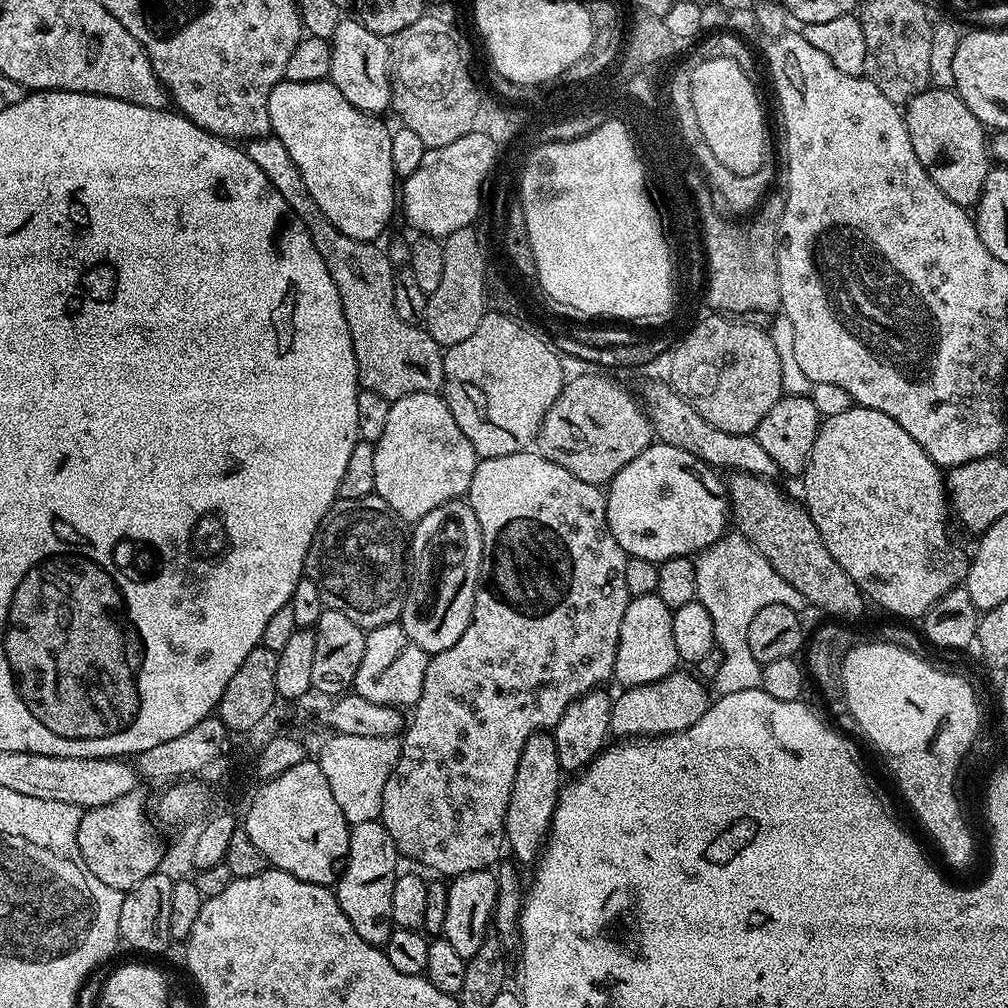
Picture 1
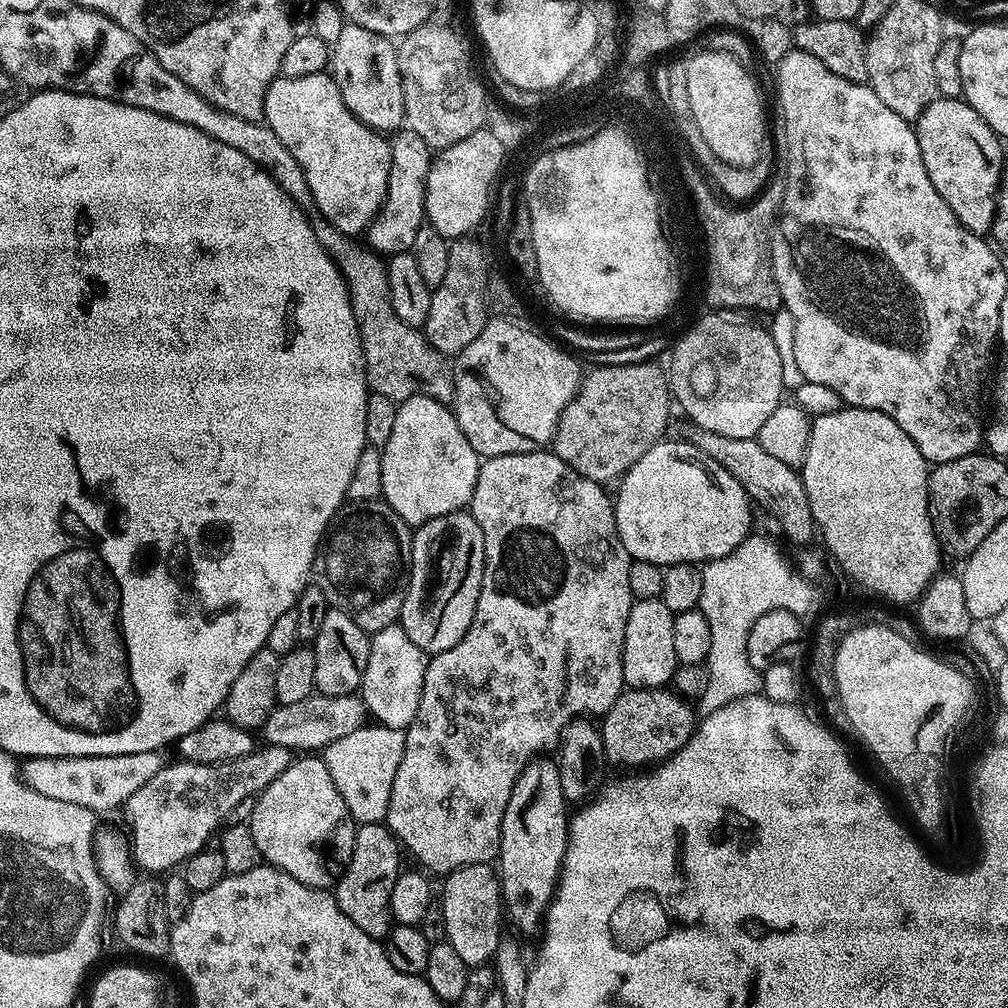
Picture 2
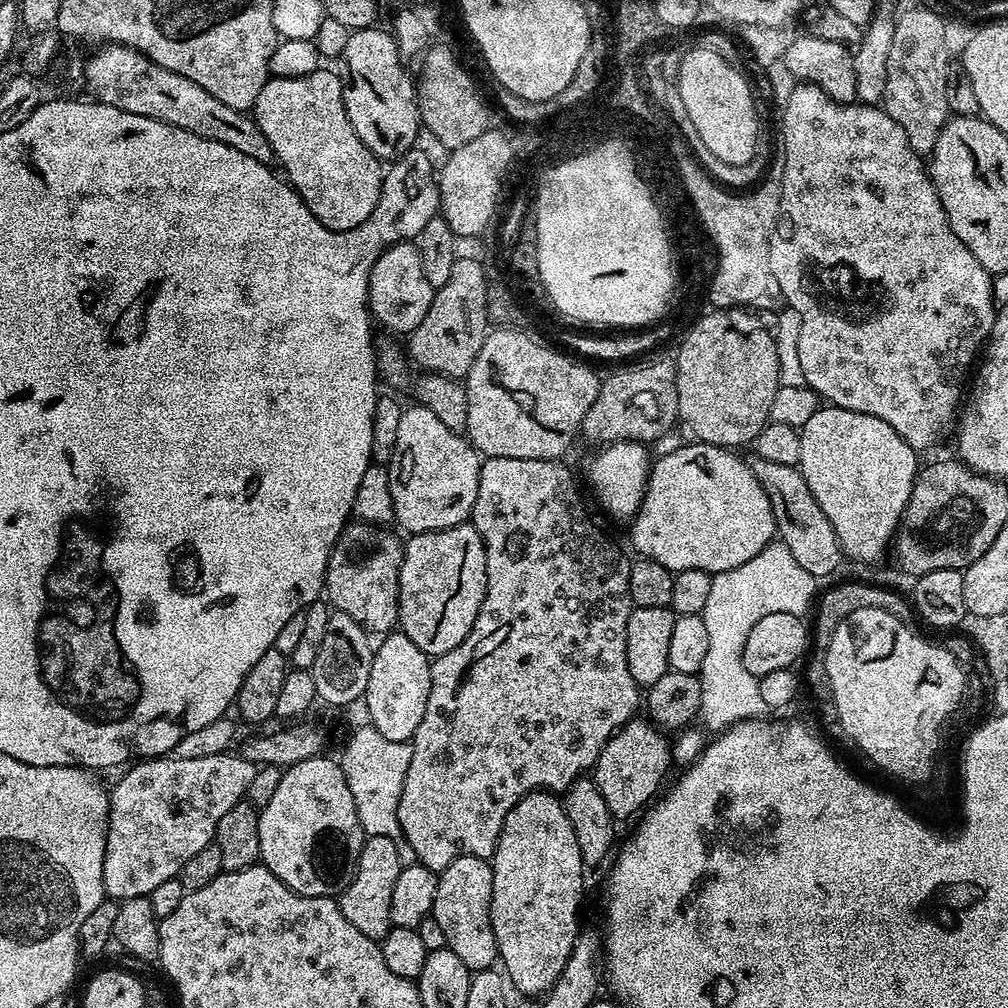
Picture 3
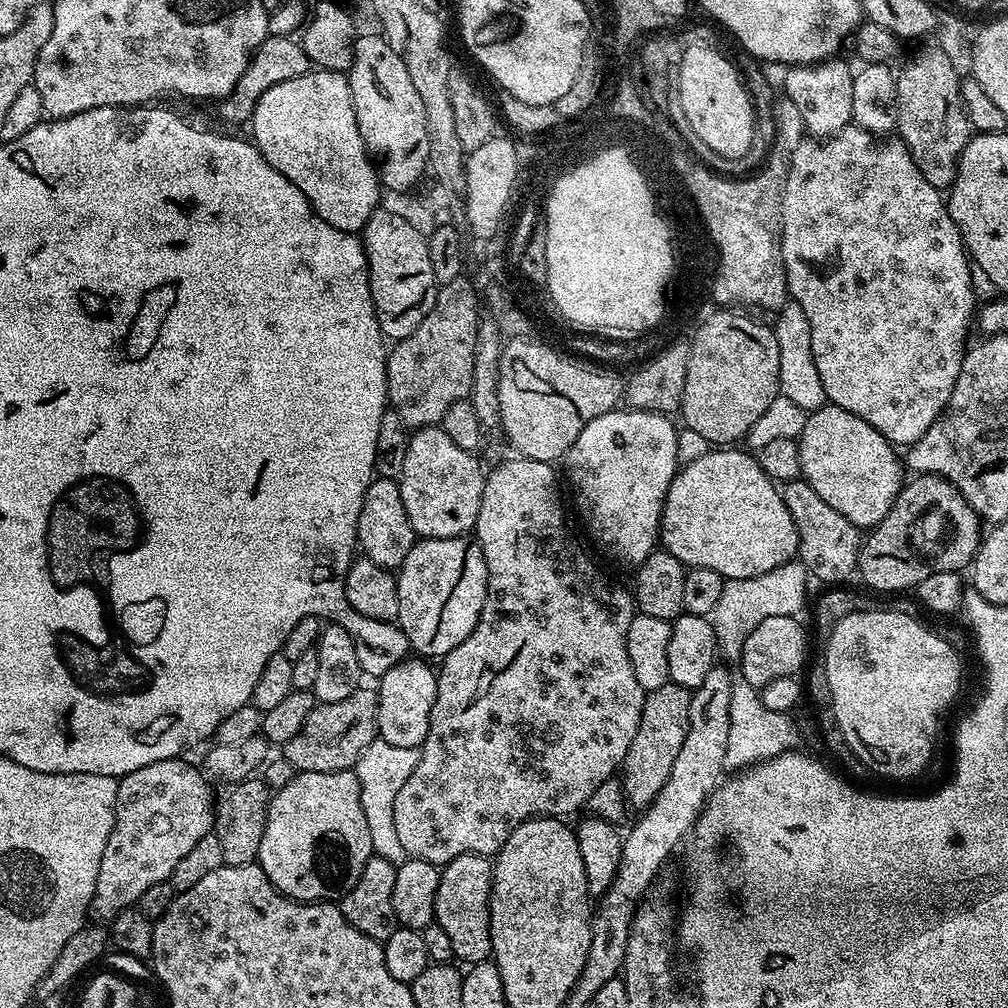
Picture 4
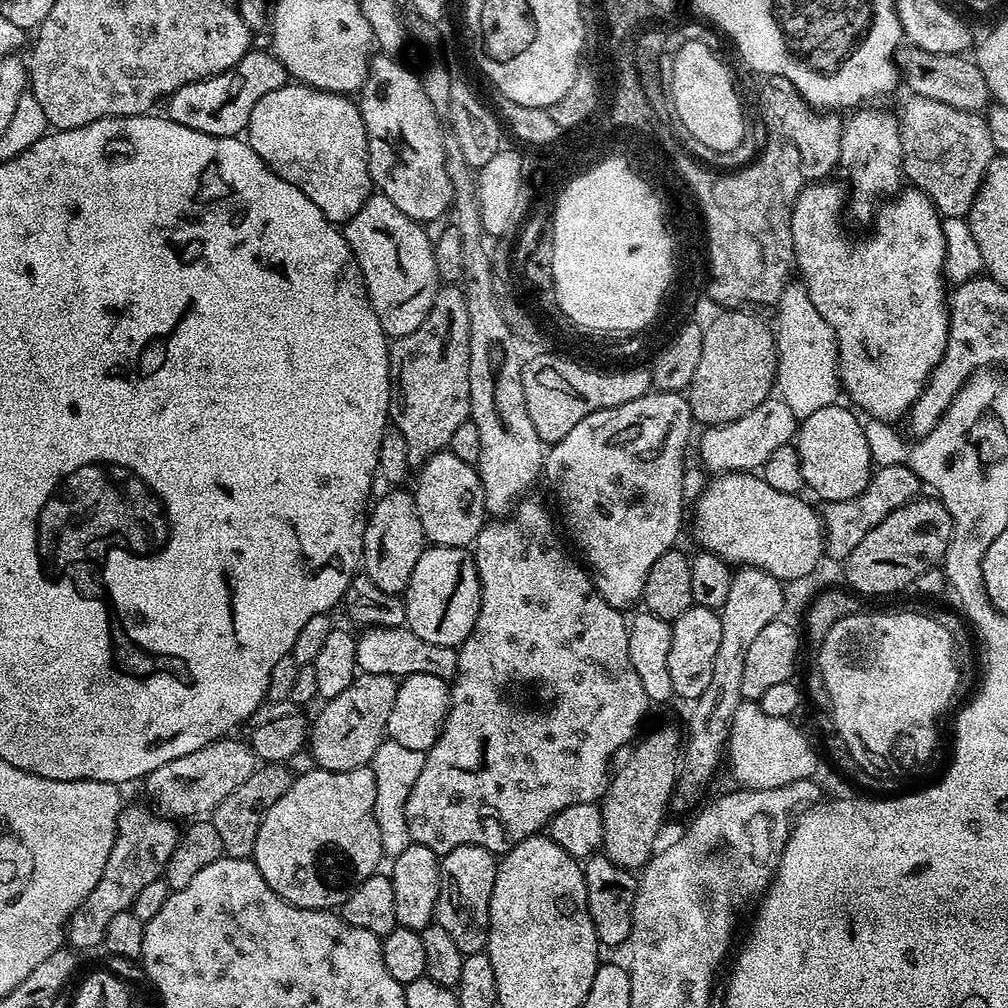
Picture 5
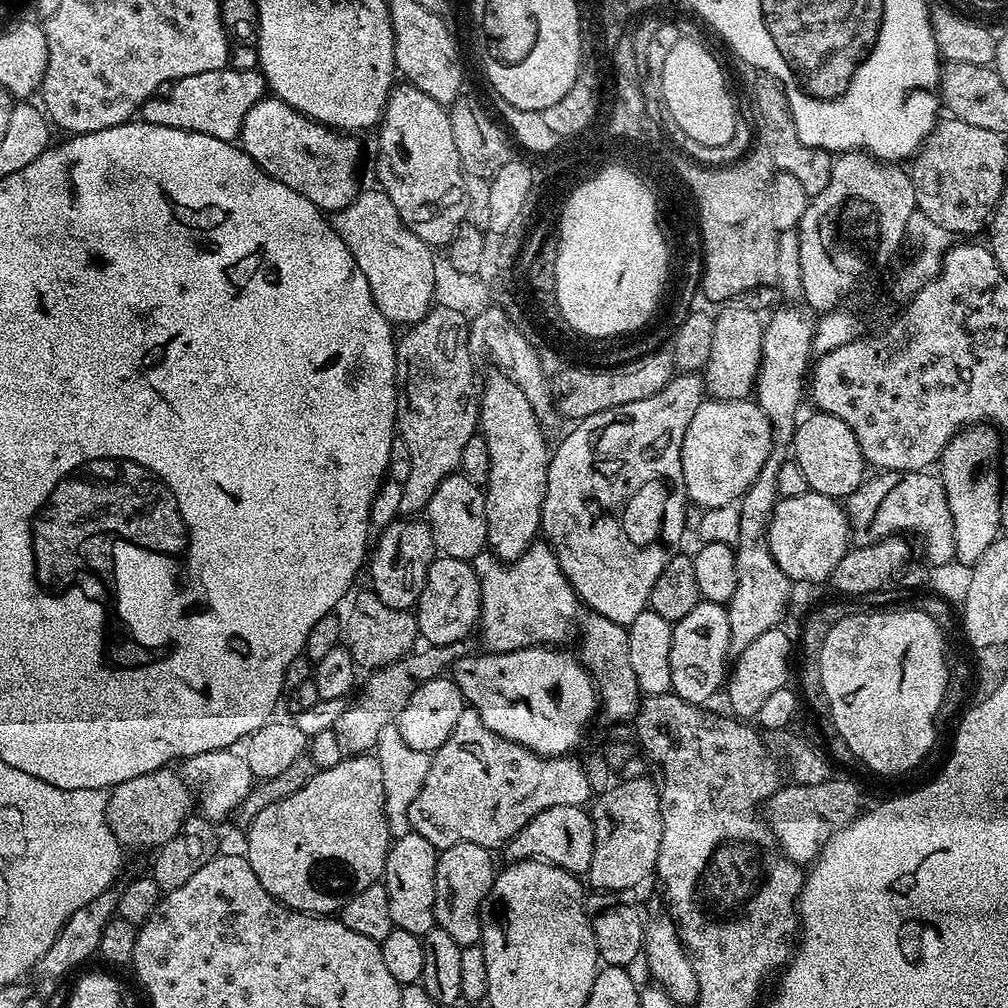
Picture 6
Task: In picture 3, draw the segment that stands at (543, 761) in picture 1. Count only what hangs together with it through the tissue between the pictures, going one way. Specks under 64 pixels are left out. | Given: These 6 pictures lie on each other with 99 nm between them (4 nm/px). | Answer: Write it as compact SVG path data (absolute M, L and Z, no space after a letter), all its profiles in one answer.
M543 790L521 796L510 814L506 814L506 822L500 831L496 852L490 858L490 863L490 922L499 963L504 963L503 971L515 991L517 988L524 992L520 994L528 998L543 997L556 985L556 979L562 974L582 928L576 919L580 916L580 899L584 896L586 865L578 850L578 838L574 838L574 826L570 826L570 818L566 818L561 797Z

